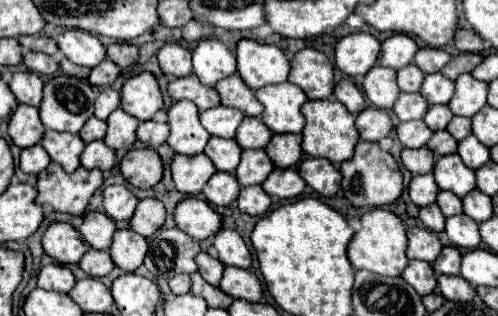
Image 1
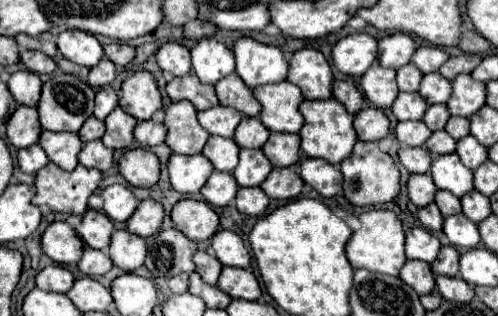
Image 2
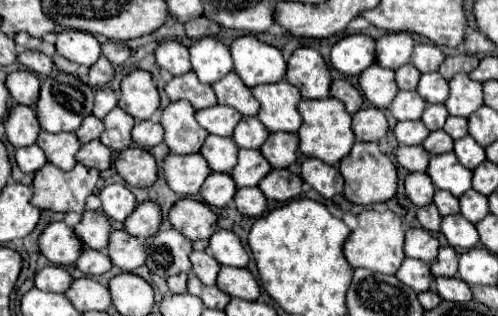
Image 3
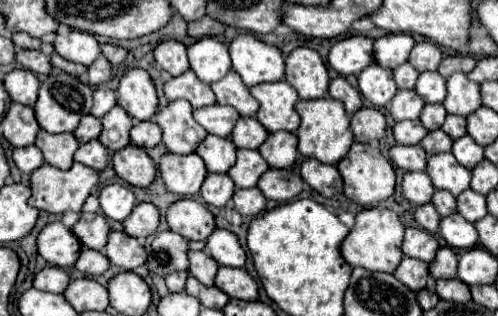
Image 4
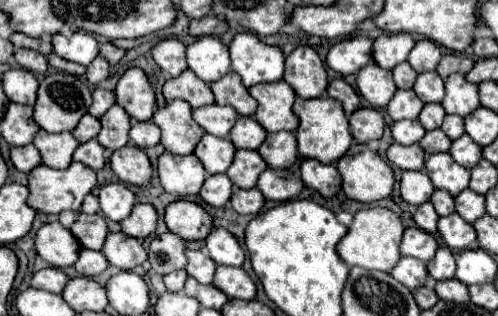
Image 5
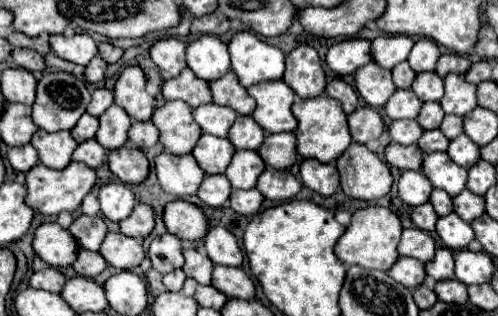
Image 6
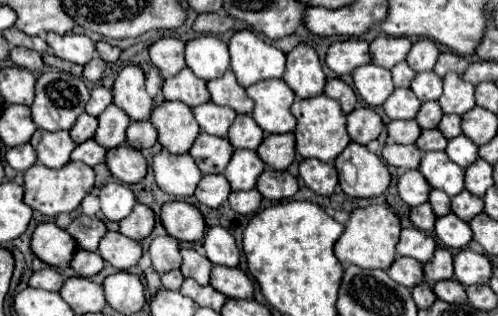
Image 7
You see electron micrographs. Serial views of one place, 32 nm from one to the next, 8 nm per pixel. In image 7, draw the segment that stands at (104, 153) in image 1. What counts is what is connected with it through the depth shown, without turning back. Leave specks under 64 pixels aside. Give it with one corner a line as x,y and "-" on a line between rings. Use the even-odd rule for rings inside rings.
86,140
74,148
70,160
74,160
74,162
80,160
88,166
96,166
96,164
104,162
104,154
106,154
106,150
100,144
96,144
94,140

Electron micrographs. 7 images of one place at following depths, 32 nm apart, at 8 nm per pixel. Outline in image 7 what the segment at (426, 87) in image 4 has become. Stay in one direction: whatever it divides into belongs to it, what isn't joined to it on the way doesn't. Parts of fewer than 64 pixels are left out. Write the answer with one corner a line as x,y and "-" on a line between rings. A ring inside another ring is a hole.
418,72
410,88
422,102
438,100
442,96
442,78
438,78
434,72

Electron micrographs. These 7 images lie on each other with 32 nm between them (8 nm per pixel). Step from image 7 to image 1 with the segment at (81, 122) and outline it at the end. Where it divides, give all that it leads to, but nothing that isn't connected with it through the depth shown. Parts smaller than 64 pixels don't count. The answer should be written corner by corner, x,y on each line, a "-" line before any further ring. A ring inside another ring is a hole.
92,116
80,130
80,138
84,142
92,142
92,140
102,140
106,134
106,122
98,120
96,116

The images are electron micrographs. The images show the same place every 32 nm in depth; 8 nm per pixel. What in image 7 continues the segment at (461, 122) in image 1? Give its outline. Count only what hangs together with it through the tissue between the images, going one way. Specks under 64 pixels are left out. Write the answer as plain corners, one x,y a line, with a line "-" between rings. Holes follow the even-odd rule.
444,114
442,120
440,120
440,124
438,124
438,130
440,130
448,140
454,138
454,136
460,136
460,134
462,134
462,128
460,128
460,116
458,116
458,114
452,114
452,116

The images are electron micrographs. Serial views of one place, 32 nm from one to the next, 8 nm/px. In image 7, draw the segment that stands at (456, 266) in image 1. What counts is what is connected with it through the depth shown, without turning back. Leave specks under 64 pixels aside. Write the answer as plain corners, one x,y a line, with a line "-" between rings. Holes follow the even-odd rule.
436,248
434,258
424,264
424,276
428,282
440,282
440,280
448,280
452,278
452,254
444,248

